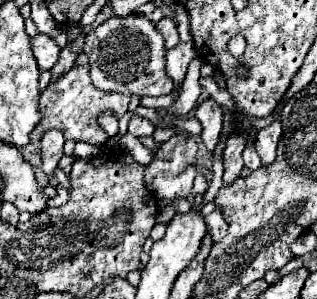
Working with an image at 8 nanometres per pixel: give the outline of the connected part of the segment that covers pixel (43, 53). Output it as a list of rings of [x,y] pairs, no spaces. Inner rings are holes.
[[[37,34],[31,40],[31,50],[33,50],[35,58],[37,58],[37,66],[39,66],[41,72],[51,70],[57,64],[59,52],[61,52],[61,48],[49,36],[45,36],[45,34]]]

